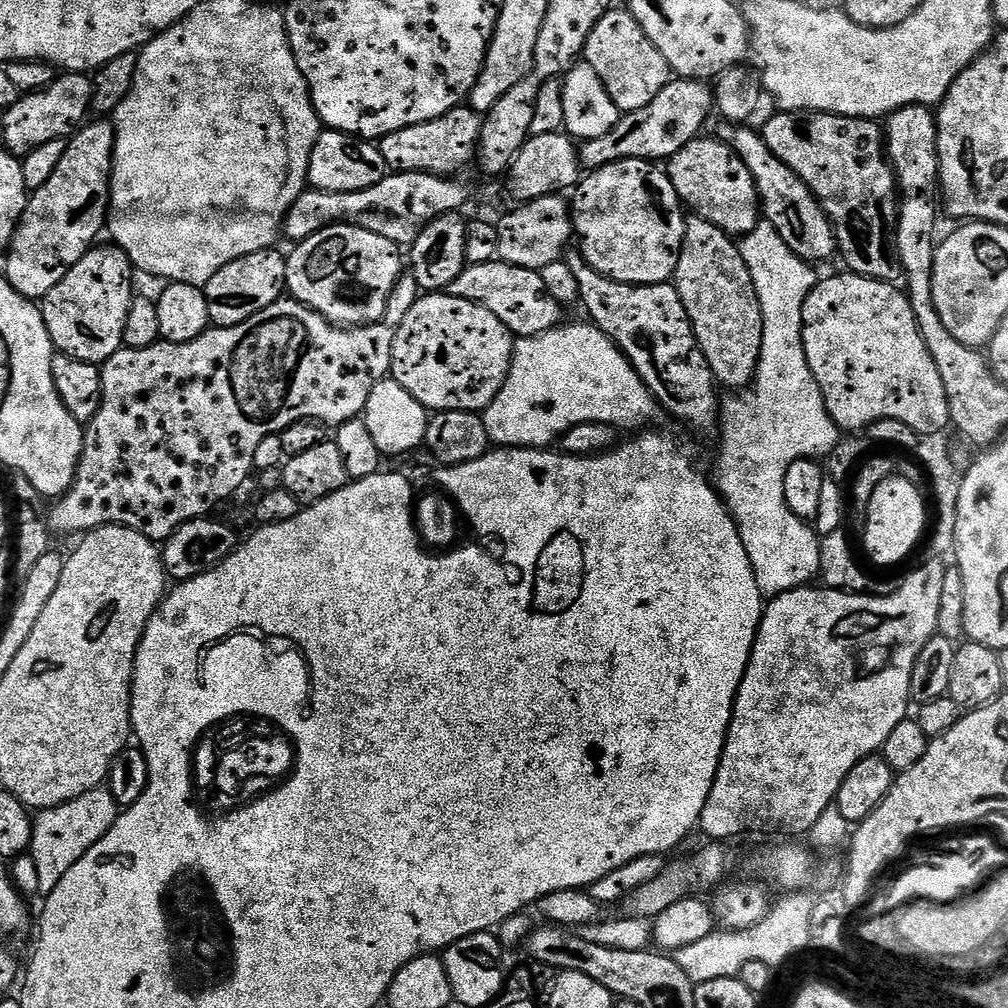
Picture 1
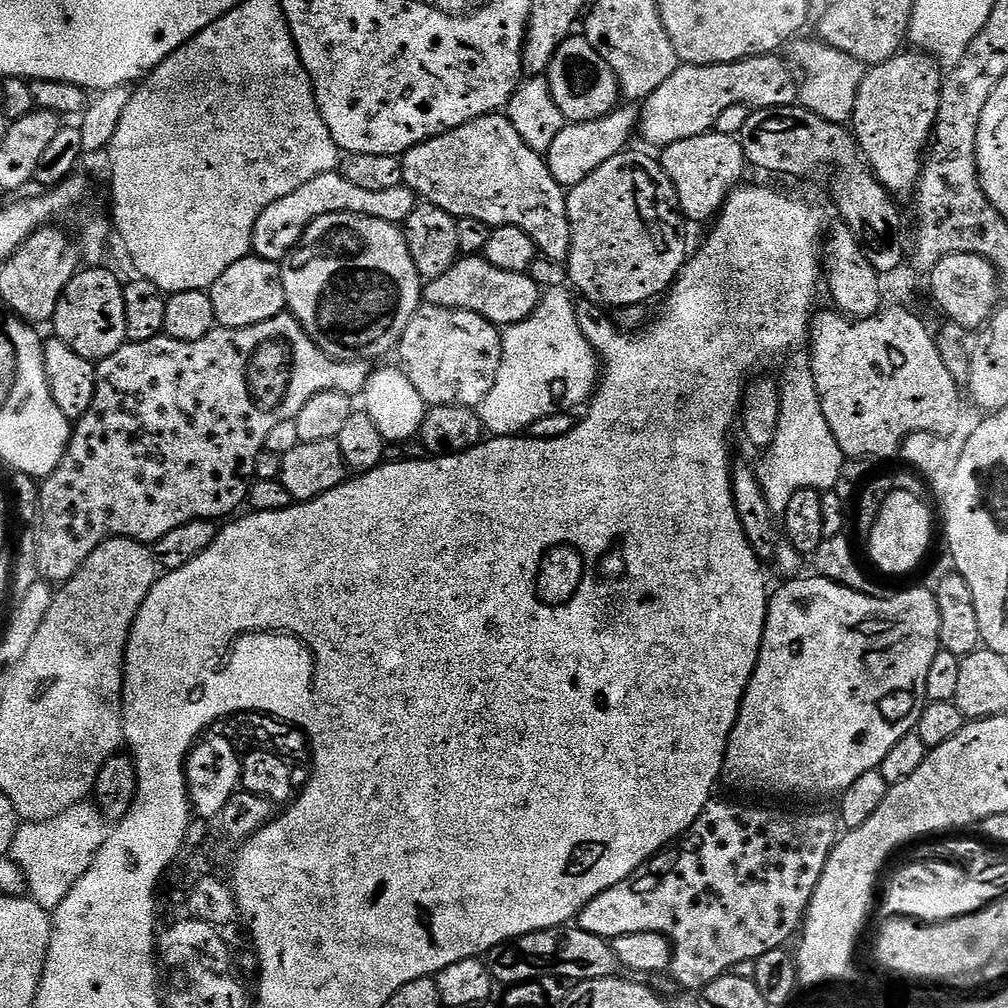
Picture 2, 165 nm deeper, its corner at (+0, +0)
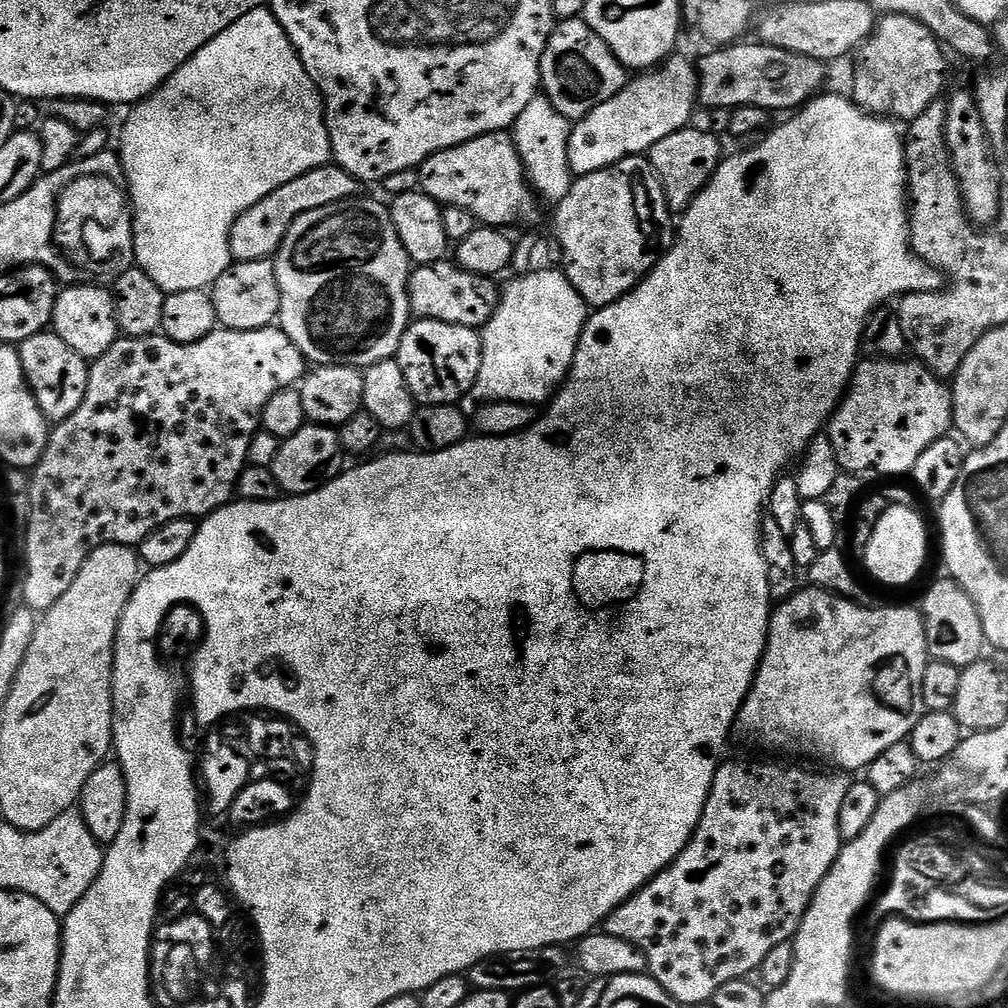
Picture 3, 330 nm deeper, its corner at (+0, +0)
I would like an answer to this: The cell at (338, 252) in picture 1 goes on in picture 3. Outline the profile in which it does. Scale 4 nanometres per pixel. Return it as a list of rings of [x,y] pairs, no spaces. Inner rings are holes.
[[[343,200],[330,206],[322,206],[322,210],[310,210],[299,216],[290,226],[286,238],[282,242],[280,251],[274,257],[276,265],[276,277],[278,278],[278,290],[280,291],[279,327],[298,346],[298,350],[304,355],[305,361],[313,365],[341,364],[351,368],[365,369],[371,364],[377,364],[383,360],[391,360],[400,349],[402,334],[408,329],[410,313],[408,311],[408,277],[410,275],[410,261],[406,250],[402,246],[402,238],[398,238],[398,230],[394,230],[392,214],[387,203],[379,204],[376,200]]]

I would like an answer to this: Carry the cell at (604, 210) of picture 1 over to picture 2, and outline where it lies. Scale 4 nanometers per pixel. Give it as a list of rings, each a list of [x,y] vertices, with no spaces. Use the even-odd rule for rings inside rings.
[[[625,150],[602,162],[594,174],[567,193],[568,221],[572,227],[572,245],[566,261],[568,276],[583,299],[605,310],[644,306],[655,296],[663,297],[690,255],[690,247],[684,241],[680,203],[664,167],[655,155],[632,151]]]

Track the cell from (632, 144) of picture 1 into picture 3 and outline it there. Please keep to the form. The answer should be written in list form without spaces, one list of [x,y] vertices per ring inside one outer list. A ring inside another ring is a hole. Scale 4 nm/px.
[[[737,42],[727,46],[717,47],[709,56],[698,60],[698,75],[700,77],[700,90],[698,100],[708,110],[726,108],[788,108],[799,110],[821,91],[824,79],[828,76],[829,65],[818,58],[806,58],[806,54],[794,54],[790,50],[778,50],[769,44],[759,42]]]

